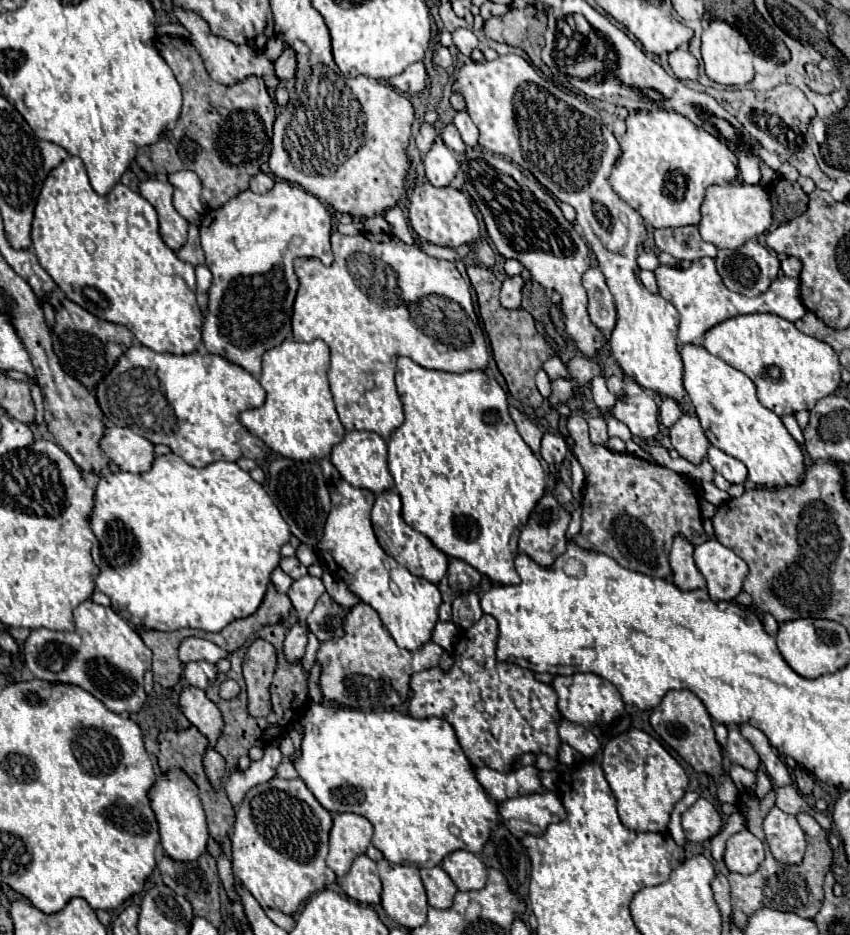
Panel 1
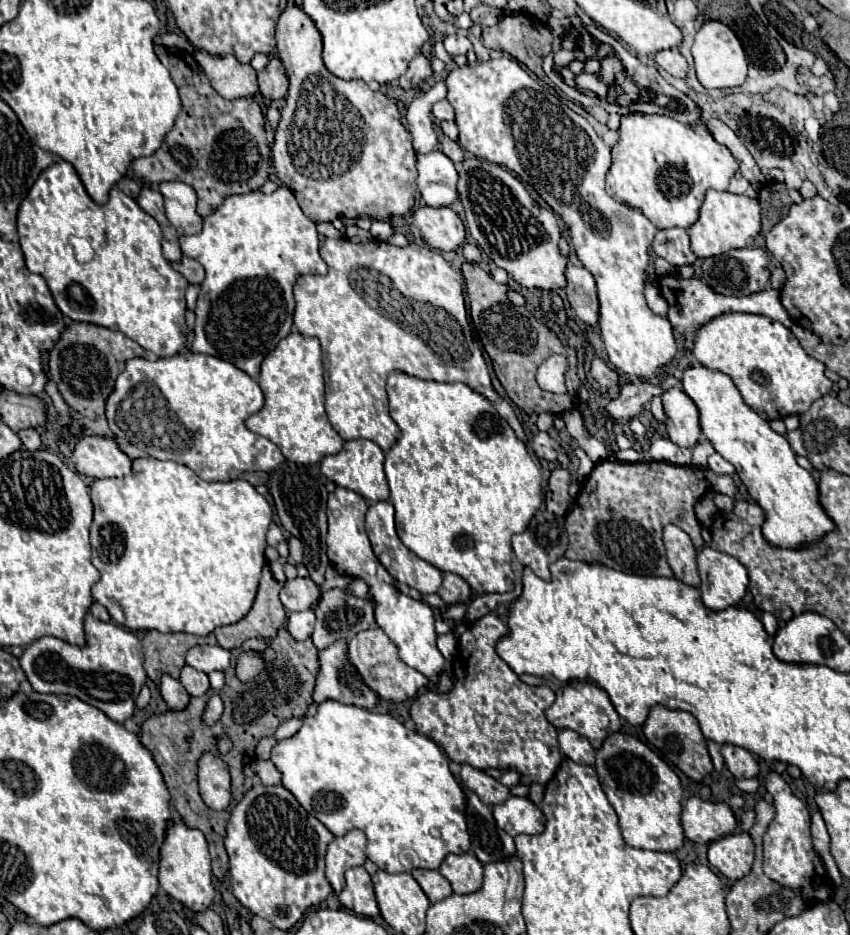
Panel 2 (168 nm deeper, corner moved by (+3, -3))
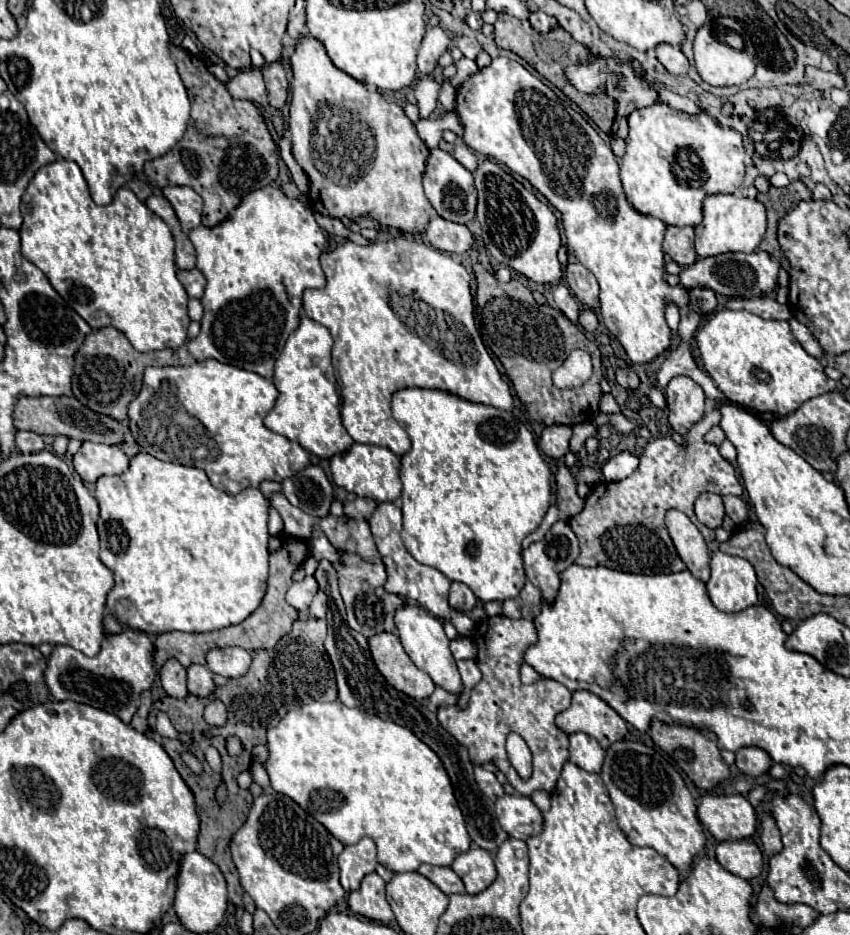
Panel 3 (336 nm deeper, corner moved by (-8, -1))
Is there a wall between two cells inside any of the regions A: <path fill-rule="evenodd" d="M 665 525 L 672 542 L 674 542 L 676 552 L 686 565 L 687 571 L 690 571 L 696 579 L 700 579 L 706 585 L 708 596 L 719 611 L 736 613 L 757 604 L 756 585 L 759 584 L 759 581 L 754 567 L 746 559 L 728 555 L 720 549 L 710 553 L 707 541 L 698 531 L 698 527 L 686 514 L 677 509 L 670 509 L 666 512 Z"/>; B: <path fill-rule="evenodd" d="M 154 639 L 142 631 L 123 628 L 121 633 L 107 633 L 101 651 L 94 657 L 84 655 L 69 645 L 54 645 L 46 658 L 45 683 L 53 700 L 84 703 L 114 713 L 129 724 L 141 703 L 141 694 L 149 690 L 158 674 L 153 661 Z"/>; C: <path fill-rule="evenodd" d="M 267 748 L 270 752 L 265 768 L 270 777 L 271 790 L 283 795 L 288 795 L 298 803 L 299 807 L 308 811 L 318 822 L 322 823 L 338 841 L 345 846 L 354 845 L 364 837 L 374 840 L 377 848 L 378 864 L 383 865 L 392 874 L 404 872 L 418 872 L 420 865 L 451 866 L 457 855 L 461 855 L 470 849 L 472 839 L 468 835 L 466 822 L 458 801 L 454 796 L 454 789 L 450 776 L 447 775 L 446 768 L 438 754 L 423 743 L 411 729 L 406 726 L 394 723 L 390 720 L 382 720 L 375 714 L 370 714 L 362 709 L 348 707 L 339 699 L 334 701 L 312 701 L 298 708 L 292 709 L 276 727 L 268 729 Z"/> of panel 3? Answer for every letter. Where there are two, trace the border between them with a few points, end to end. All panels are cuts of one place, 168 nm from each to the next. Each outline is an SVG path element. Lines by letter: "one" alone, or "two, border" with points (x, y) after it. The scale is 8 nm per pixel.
A: two, border (710, 553), (708, 561), (710, 574), (704, 583)
B: one
C: one

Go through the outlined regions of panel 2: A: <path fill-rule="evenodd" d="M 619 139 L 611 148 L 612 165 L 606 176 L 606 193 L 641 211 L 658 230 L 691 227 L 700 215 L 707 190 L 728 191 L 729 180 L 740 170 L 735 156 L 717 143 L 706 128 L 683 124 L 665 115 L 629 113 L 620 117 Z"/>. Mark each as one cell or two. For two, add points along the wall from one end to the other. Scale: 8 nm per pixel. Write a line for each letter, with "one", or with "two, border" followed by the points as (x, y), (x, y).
A: one

